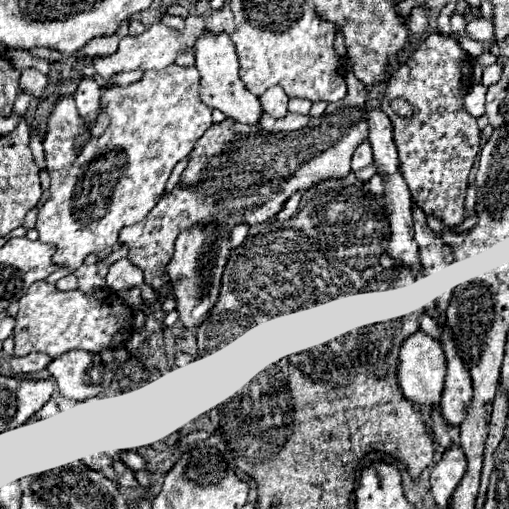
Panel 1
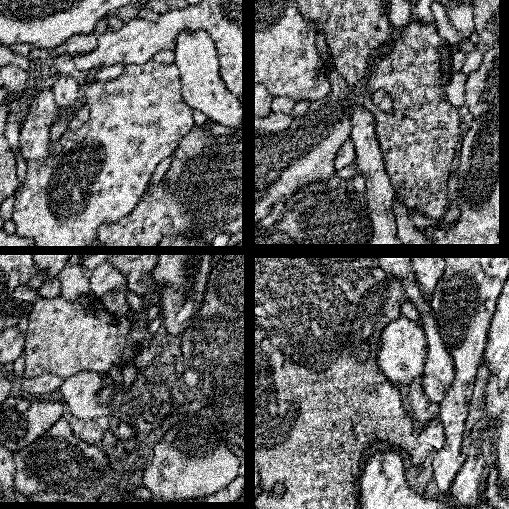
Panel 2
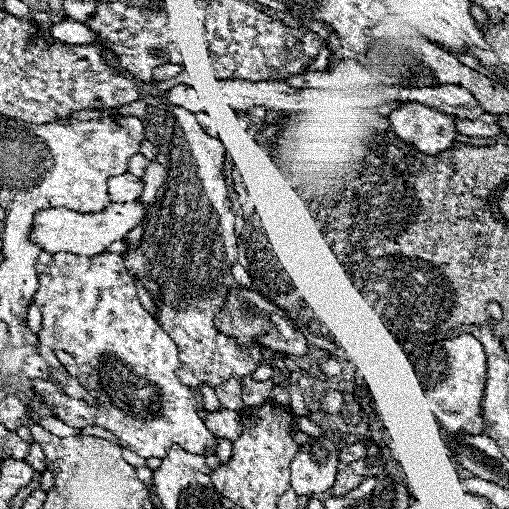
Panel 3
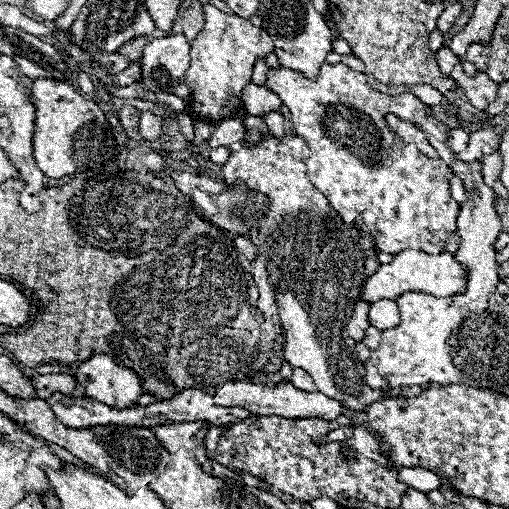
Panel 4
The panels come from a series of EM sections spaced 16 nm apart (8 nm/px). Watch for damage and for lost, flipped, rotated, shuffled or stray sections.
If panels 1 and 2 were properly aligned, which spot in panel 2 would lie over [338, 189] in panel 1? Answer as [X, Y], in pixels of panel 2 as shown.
[322, 190]

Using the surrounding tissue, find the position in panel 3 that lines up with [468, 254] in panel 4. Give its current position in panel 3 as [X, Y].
[29, 251]

